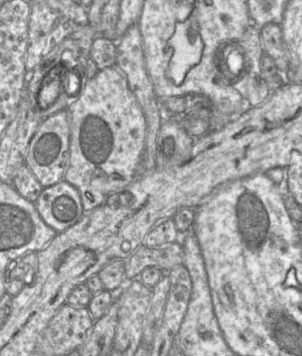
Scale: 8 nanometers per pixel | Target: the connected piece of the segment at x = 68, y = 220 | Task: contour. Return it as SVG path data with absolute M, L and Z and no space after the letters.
M65 179L44 187L35 202L43 221L56 232L63 232L83 215L79 191Z

